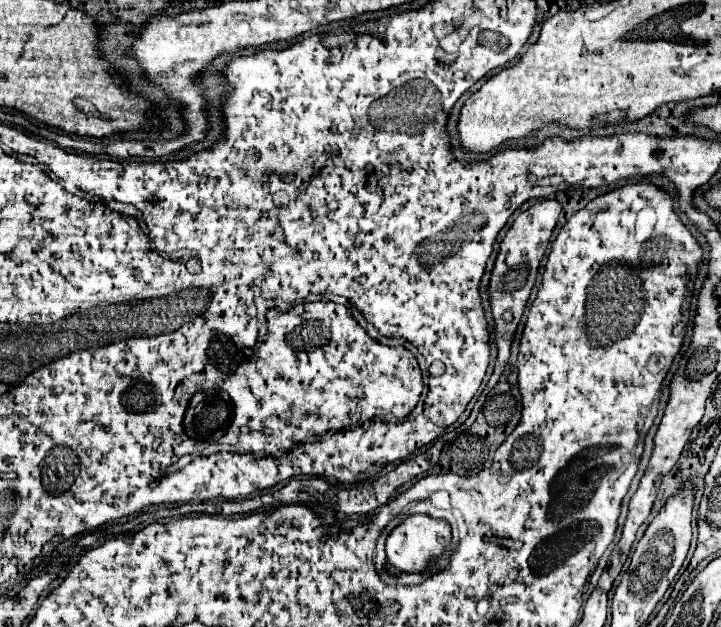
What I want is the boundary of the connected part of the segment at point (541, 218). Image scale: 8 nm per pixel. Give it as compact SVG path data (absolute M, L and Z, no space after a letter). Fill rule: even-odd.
M557 200L537 202L535 206L531 206L529 210L521 212L515 218L513 226L507 230L505 238L499 244L499 254L497 254L497 260L495 260L495 266L493 266L493 272L491 272L489 288L487 288L489 306L491 306L491 314L493 314L493 320L495 320L493 334L495 334L495 344L497 344L497 366L495 366L495 372L493 372L485 387L487 390L493 388L493 384L496 385L505 369L505 364L508 363L509 348L511 348L511 342L513 342L515 328L521 322L529 292L535 286L539 260L543 258L543 254L549 246L549 238L551 238L551 232L555 228L555 224L557 224L559 212L561 212L561 204Z

